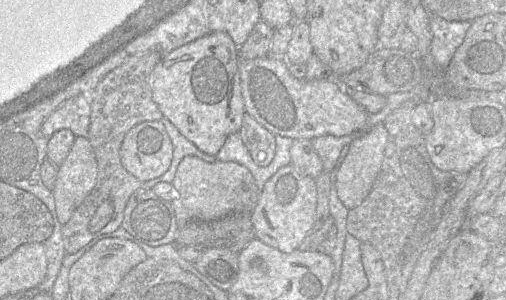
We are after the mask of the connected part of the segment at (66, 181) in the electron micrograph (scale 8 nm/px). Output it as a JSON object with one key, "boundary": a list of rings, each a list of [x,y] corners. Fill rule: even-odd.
{"boundary":[[[78,136],[61,165],[52,190],[55,210],[61,225],[66,224],[78,206],[93,189],[97,178],[97,162],[86,137]]]}

